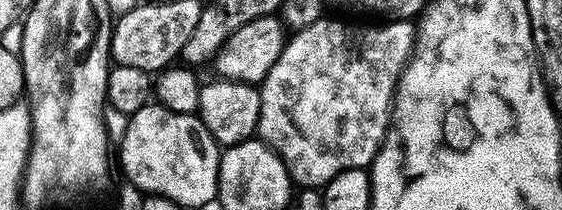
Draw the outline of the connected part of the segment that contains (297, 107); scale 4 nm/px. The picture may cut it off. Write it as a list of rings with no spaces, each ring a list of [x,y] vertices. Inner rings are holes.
[[[318,18],[309,28],[294,31],[277,64],[258,87],[261,100],[258,137],[285,164],[292,183],[322,188],[346,170],[361,170],[374,162],[391,124],[395,87],[415,49],[417,26],[411,20],[387,20],[384,26],[354,26],[339,18]]]

